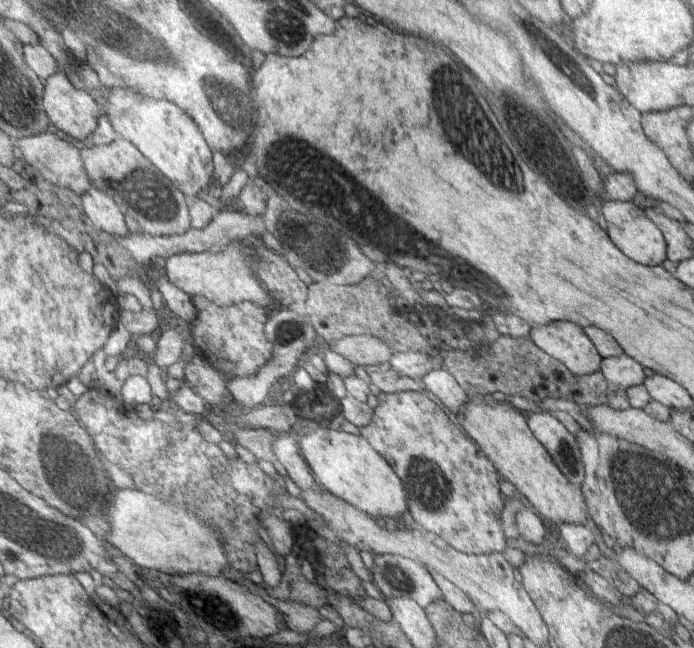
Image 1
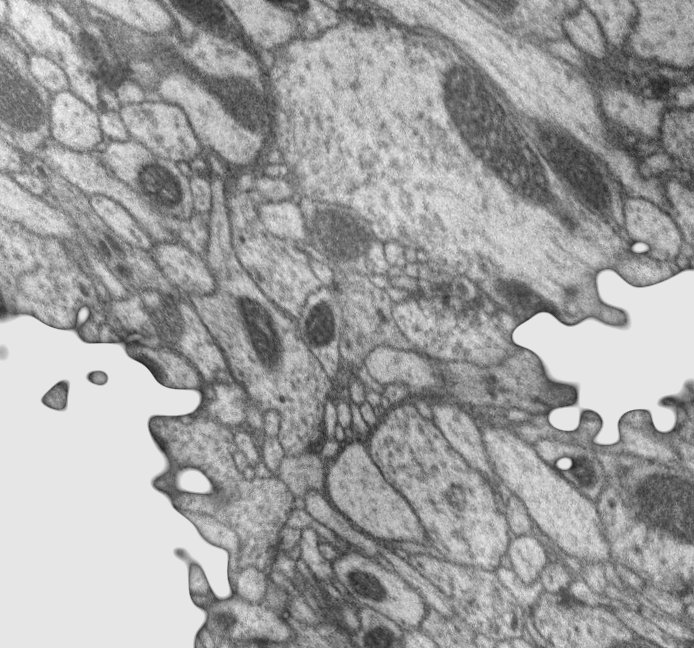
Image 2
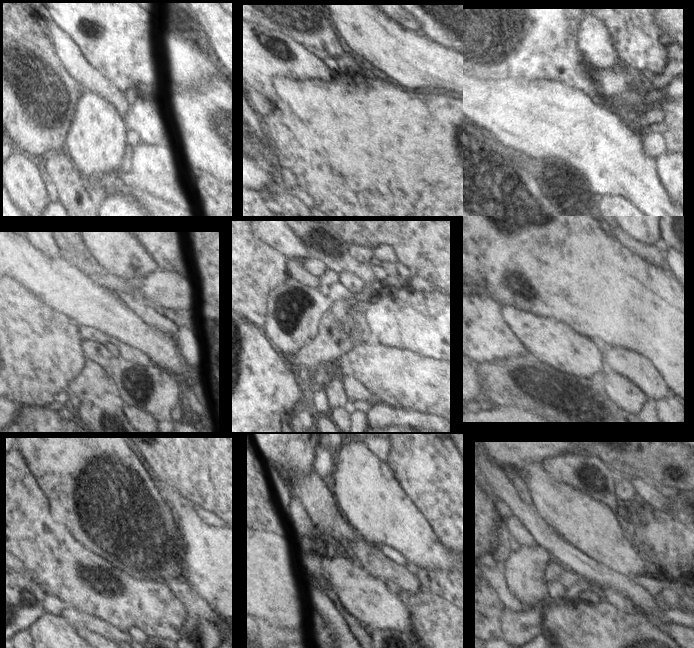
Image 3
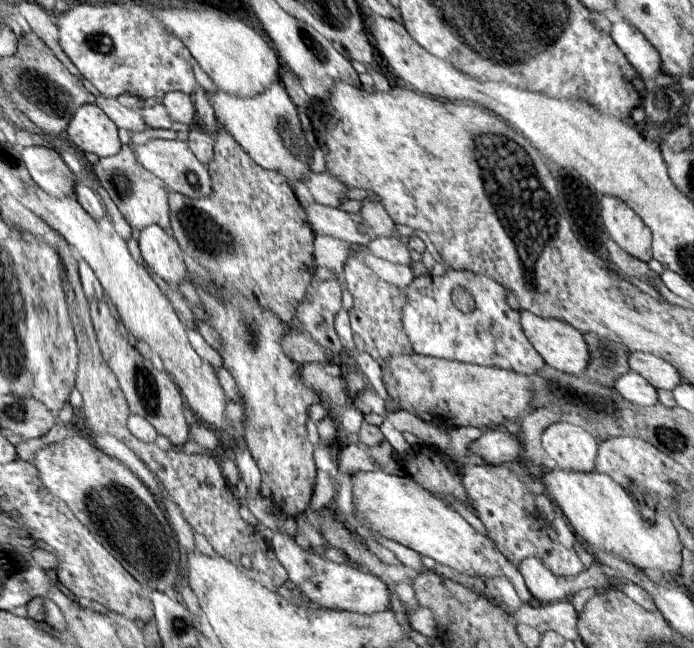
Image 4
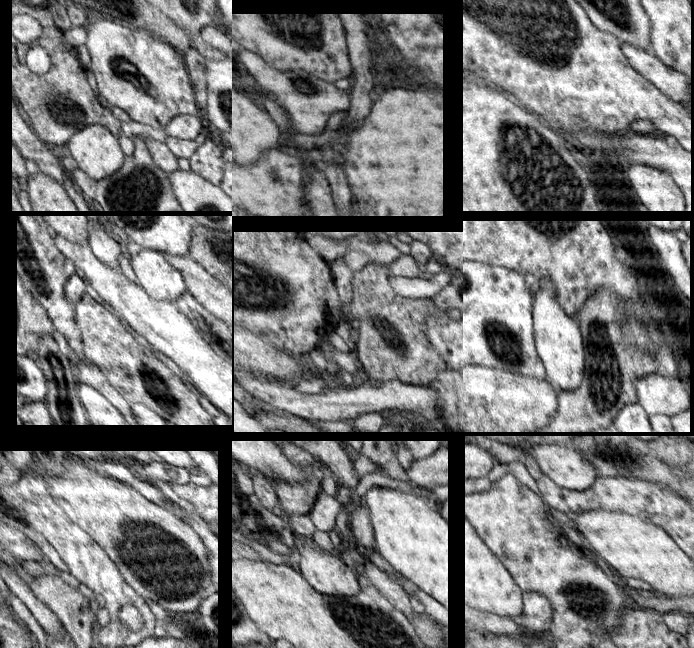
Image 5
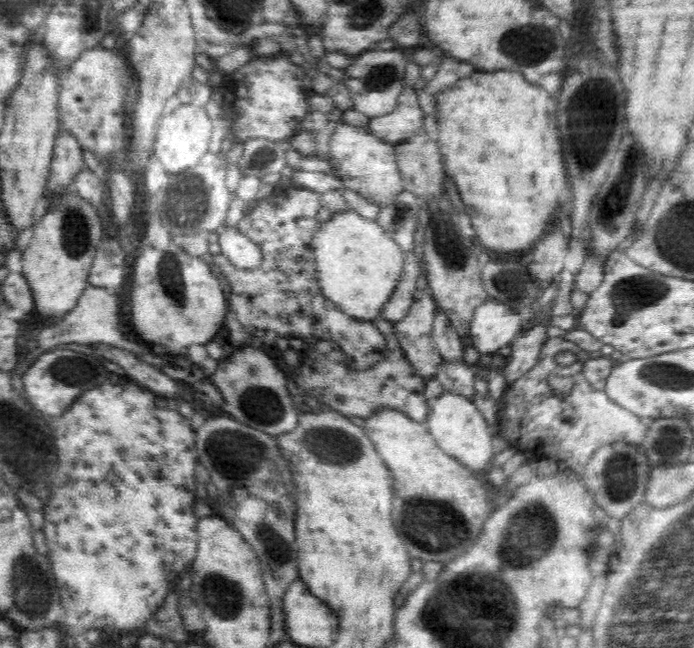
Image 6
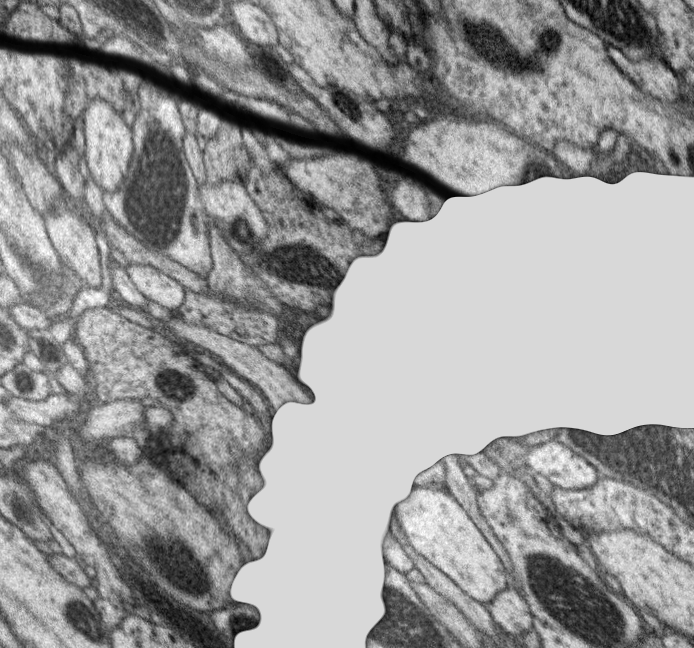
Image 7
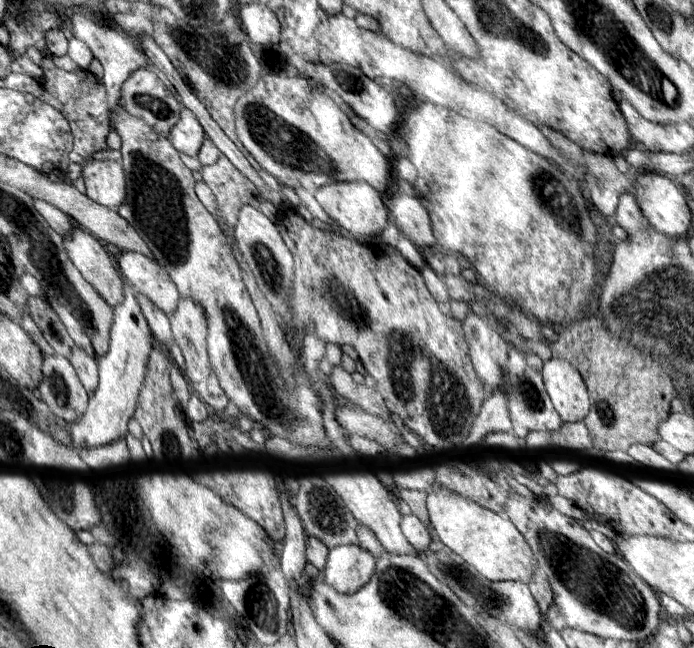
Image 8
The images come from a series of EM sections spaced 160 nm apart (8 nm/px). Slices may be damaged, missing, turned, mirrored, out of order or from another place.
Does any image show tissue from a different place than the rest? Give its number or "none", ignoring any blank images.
6

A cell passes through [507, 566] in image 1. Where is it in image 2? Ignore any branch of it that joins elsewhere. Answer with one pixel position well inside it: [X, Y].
[478, 597]

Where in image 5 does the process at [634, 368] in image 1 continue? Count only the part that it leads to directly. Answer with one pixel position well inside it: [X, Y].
[634, 422]

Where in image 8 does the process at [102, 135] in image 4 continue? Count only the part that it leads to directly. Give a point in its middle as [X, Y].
[106, 182]

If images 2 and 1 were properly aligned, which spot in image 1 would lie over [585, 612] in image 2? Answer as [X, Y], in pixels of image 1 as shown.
[590, 600]

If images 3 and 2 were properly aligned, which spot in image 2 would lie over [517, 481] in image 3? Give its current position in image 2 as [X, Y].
[514, 477]

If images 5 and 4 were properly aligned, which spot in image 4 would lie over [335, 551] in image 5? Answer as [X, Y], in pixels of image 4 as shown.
[341, 561]

